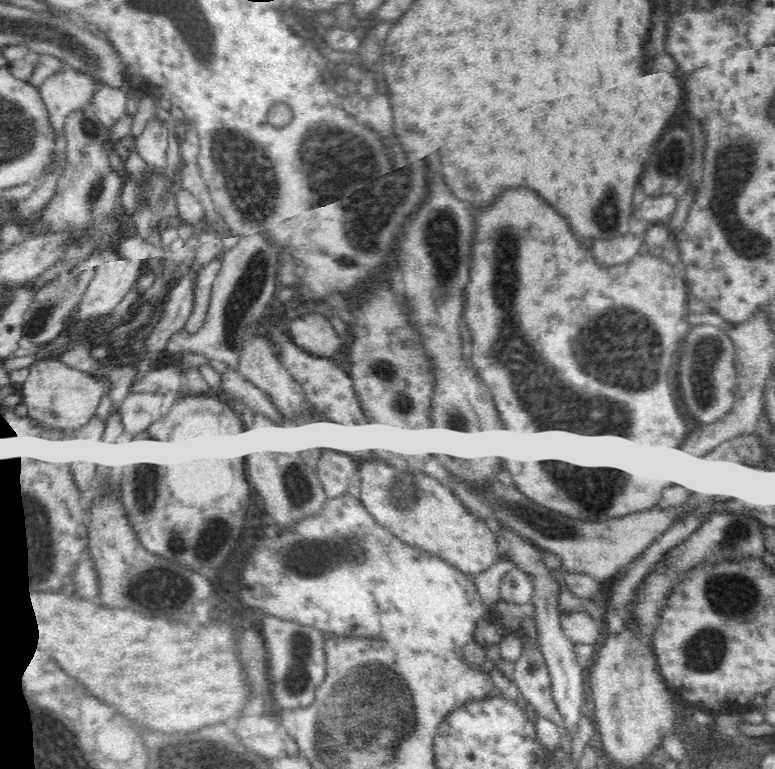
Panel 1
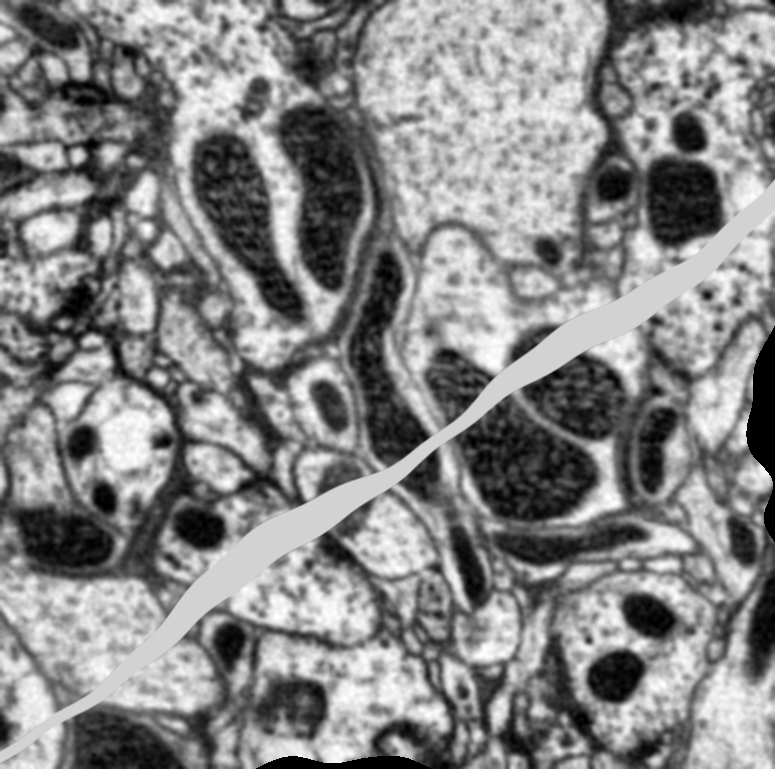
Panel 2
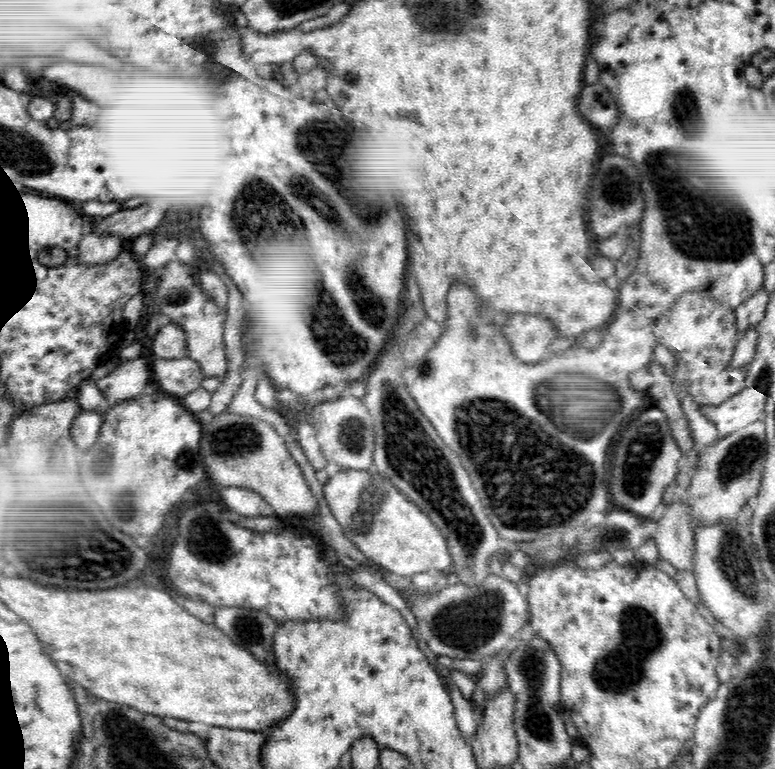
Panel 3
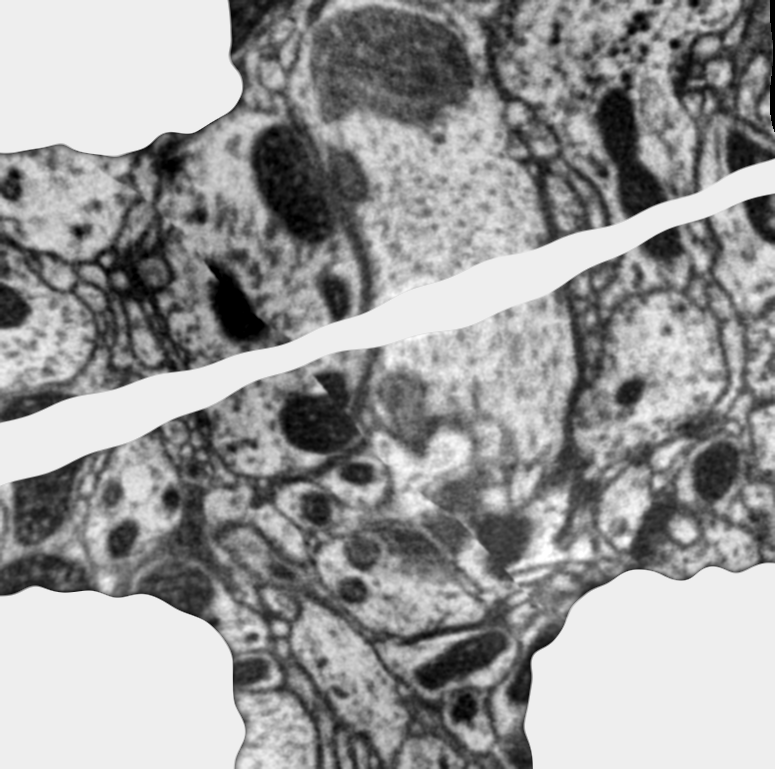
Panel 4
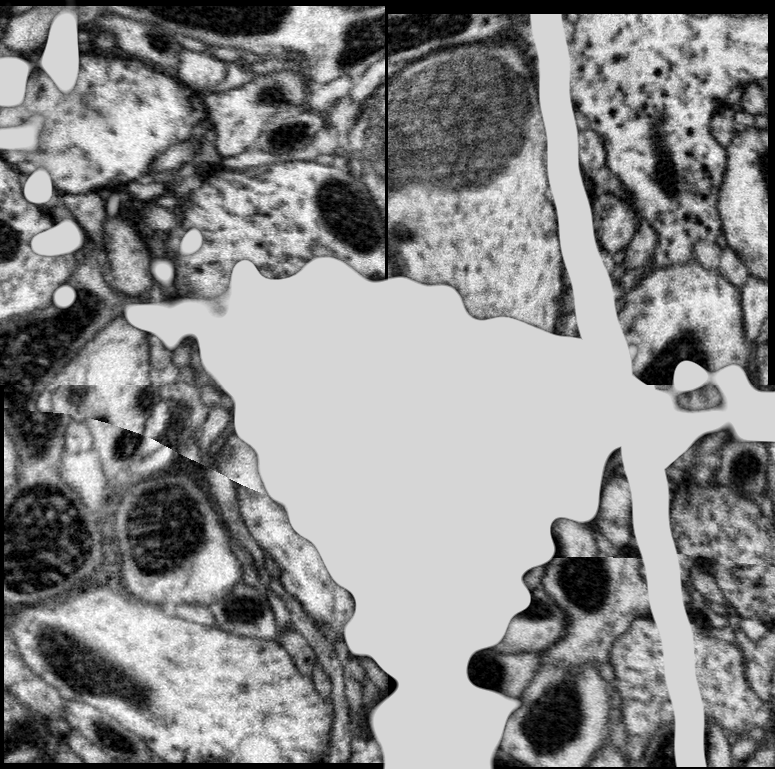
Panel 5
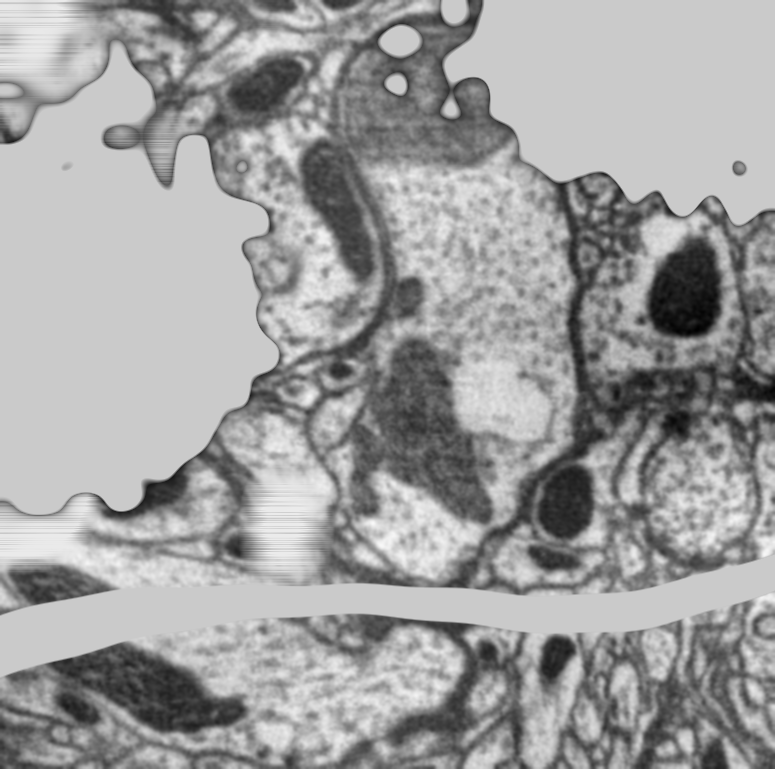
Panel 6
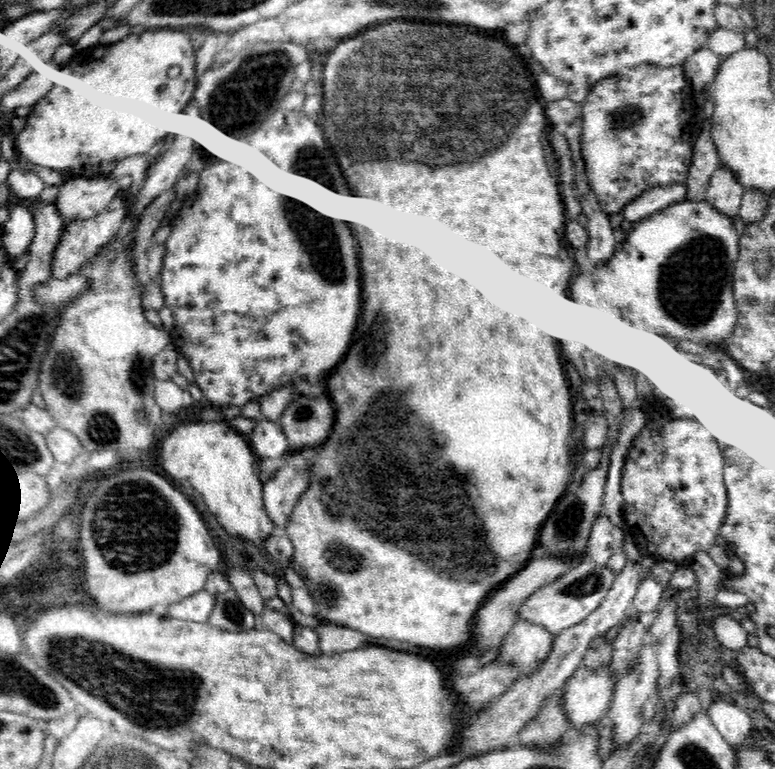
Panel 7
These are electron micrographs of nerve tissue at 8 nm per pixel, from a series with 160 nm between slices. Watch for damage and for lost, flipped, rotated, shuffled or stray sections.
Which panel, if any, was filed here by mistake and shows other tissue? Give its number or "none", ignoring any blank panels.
none

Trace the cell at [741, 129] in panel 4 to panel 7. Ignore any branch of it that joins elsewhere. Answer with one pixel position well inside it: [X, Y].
[753, 135]

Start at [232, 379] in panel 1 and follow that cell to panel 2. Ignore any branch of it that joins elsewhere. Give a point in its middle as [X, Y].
[203, 416]

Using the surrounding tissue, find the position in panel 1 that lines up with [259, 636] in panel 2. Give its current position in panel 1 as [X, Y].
[330, 634]

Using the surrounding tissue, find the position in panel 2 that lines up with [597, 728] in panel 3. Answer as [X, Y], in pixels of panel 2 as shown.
[593, 722]

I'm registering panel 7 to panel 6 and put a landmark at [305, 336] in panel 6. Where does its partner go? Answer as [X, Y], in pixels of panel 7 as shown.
[286, 371]

